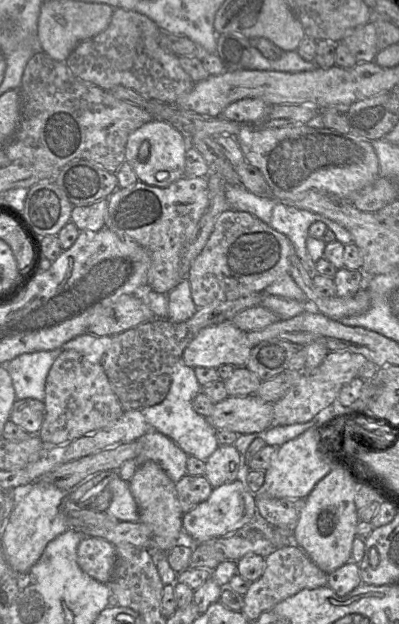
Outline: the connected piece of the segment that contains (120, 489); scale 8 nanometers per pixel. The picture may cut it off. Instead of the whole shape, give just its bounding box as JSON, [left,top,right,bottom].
[106,474,139,522]

